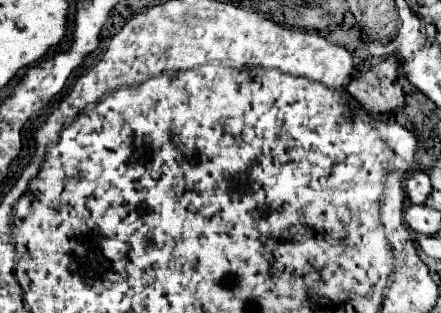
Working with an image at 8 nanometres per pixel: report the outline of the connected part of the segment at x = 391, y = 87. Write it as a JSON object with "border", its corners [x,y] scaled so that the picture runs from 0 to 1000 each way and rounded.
{"border":[[[875,185],[830,236],[794,262],[789,294],[834,351],[857,364],[889,364],[916,339],[916,294],[902,262],[902,192]]]}

